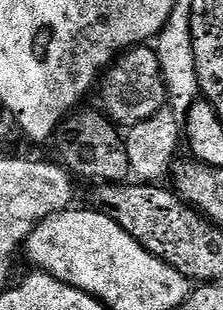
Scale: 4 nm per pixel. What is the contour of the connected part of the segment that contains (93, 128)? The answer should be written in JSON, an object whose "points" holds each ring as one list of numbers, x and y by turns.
{"points":[[82,111,71,112,54,131,52,145,54,144,55,150,58,151,57,159,62,167,75,177,83,176,86,180,107,184,123,183,131,169,119,129,115,127,110,117,101,111]]}

